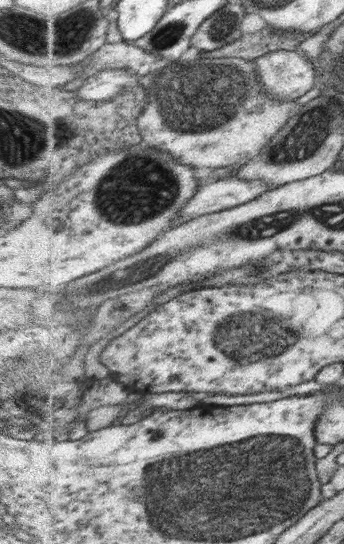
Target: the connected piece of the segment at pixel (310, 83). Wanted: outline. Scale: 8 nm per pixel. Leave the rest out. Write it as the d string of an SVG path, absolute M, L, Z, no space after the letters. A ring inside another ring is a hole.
M297 50L263 53L255 63L263 91L279 101L294 101L317 83L314 60Z

